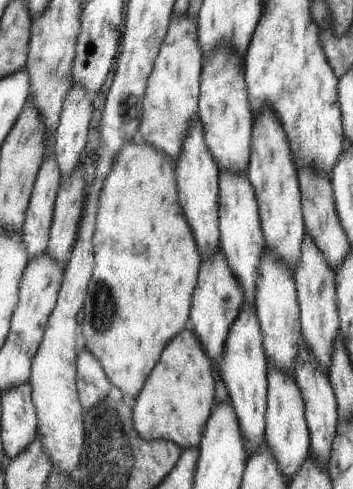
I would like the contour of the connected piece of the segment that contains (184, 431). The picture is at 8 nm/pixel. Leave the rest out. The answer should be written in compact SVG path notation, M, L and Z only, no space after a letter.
M191 329L181 333L181 337L165 349L161 365L153 369L153 377L149 377L149 385L145 385L145 393L141 393L141 401L135 401L133 407L133 427L141 439L165 439L185 449L198 447L201 437L204 437L203 428L212 417L213 397L217 397L213 361L203 351L205 349L201 349Z

